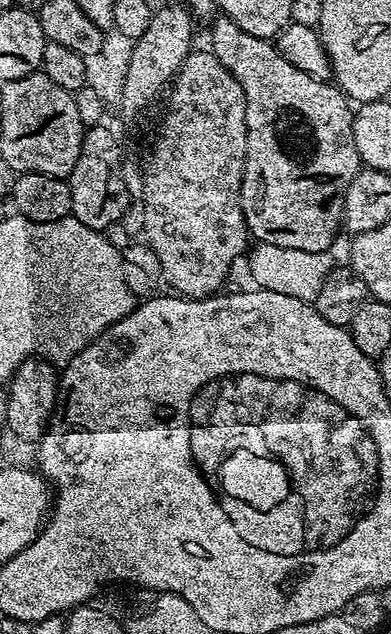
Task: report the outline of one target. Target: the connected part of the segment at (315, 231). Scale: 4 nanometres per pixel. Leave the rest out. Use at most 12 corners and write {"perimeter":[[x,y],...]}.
{"perimeter":[[220,16],[257,243],[331,251],[362,169],[339,86]]}

